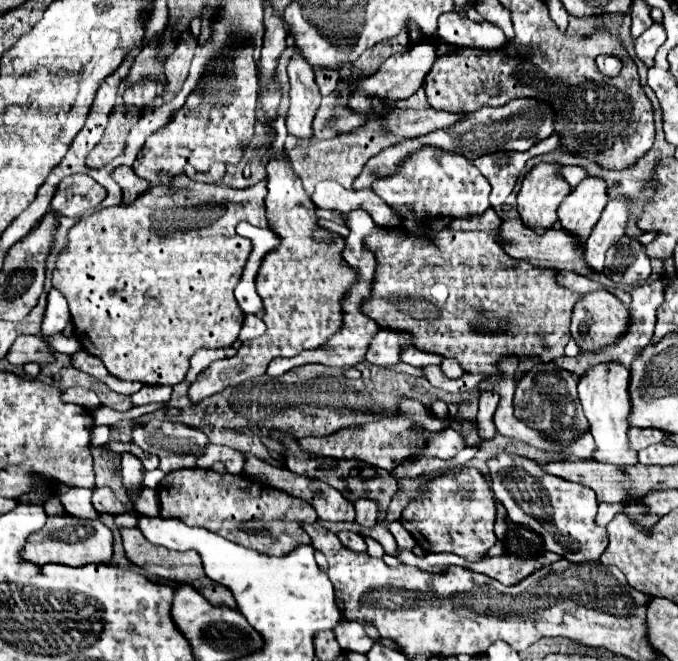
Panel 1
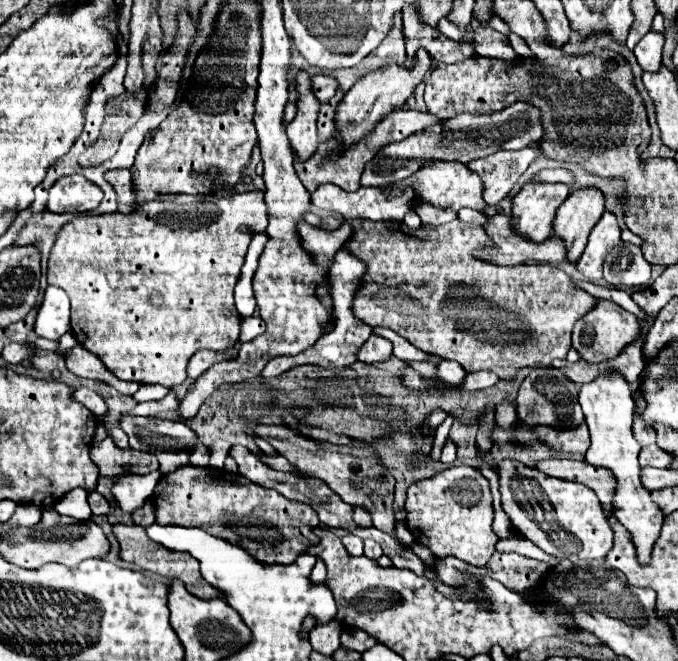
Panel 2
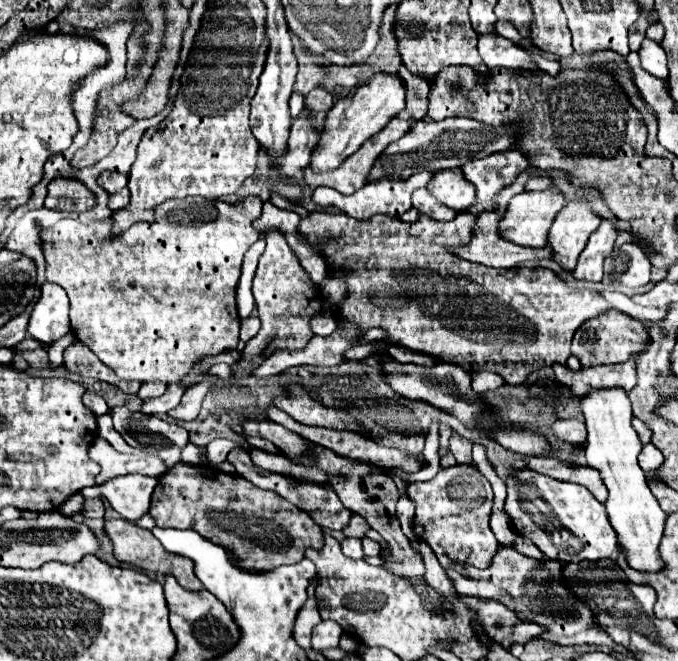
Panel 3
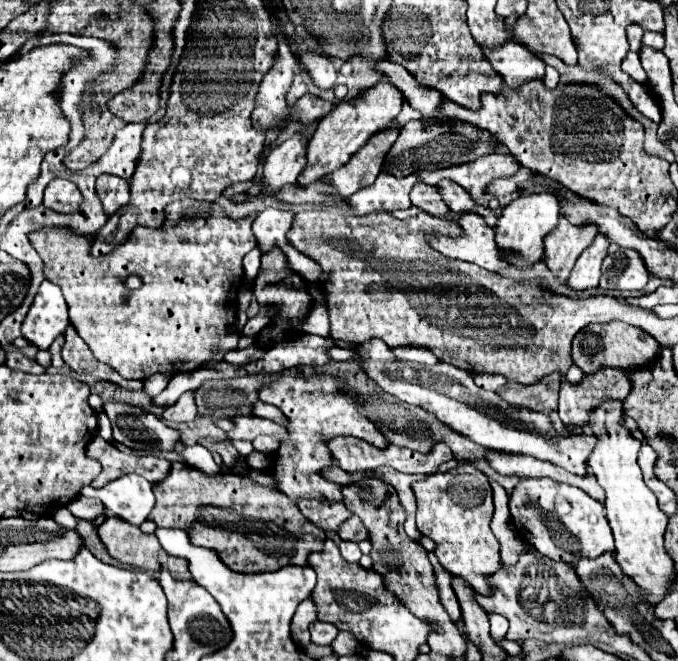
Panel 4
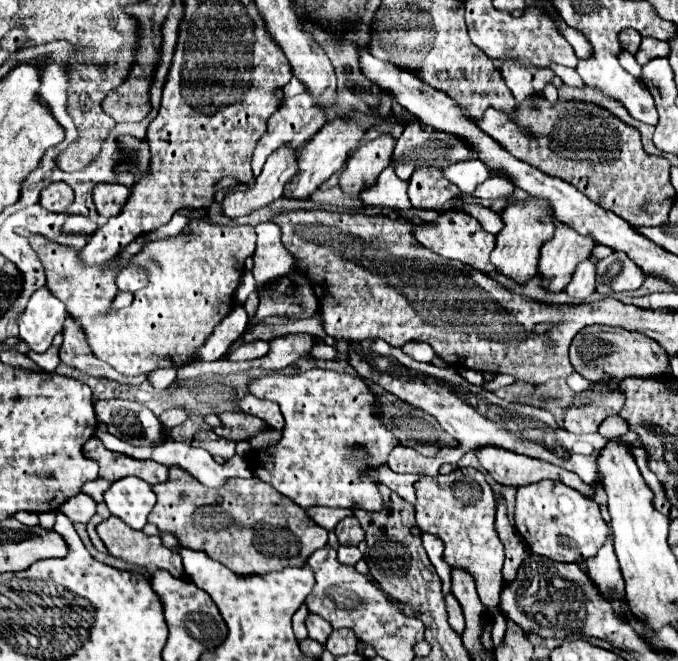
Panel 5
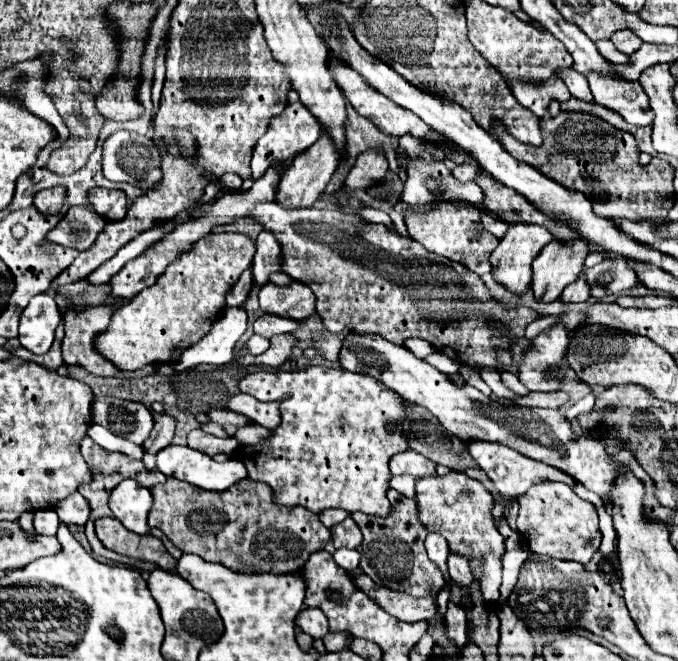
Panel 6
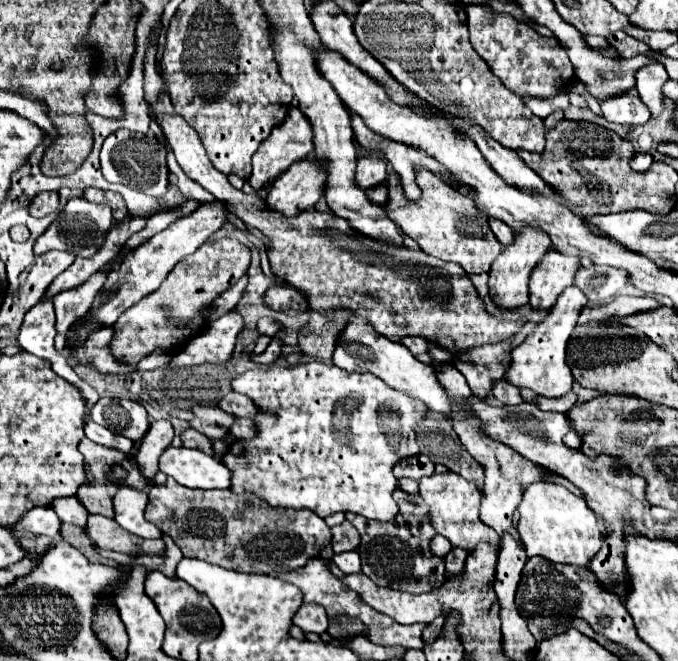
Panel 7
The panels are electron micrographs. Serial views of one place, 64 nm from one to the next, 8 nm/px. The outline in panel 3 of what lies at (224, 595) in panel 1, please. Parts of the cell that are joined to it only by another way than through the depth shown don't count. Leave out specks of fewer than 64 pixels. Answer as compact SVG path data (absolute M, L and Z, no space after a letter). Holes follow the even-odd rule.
M106 520L104 528L106 528L106 532L108 532L108 536L110 536L112 544L114 544L116 560L120 560L124 564L130 564L130 566L136 566L136 568L142 568L142 570L152 570L152 572L160 572L160 574L172 574L188 590L196 590L196 592L204 590L204 586L198 582L198 578L194 574L192 560L166 552L162 548L162 544L152 536L150 530L138 528L136 524L128 522L128 520Z

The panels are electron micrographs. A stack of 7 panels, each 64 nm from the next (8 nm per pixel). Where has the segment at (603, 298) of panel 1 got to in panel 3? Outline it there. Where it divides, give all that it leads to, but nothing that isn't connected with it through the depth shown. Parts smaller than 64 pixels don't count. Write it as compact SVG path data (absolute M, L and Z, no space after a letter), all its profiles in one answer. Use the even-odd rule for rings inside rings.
M609 310L604 312L604 316L596 316L584 322L576 330L572 339L572 354L580 360L584 368L598 364L618 364L626 362L630 356L638 356L640 352L644 352L648 340L648 332L638 320L620 311Z

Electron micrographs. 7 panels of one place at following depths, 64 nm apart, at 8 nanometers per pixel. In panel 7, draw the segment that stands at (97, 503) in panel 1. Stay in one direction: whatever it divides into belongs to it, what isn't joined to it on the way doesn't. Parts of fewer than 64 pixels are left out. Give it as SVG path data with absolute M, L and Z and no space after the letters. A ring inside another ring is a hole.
M76 496L72 498L56 498L52 502L54 512L58 514L58 518L66 524L76 524L80 528L84 528L86 520L88 520L88 510L84 508L84 504L80 504L80 500Z

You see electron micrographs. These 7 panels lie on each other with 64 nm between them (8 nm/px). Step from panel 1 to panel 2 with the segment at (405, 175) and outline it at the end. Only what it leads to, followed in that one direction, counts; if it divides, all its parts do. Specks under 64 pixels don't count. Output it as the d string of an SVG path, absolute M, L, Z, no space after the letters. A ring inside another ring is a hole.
M424 162L424 166L414 172L412 176L408 176L406 180L392 184L390 188L386 188L388 196L398 196L400 192L404 192L406 186L416 188L418 200L428 202L436 208L446 208L452 212L458 212L460 208L474 208L474 210L484 210L488 204L484 202L484 184L480 180L480 176L476 176L476 172L472 172L466 164L462 162Z

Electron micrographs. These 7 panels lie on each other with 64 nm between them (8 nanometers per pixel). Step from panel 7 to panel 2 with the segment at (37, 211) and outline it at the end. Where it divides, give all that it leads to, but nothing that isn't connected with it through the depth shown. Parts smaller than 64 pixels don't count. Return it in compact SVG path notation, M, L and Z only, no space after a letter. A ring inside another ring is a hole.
M80 174L60 178L48 198L48 208L58 214L88 214L104 198L104 192Z

